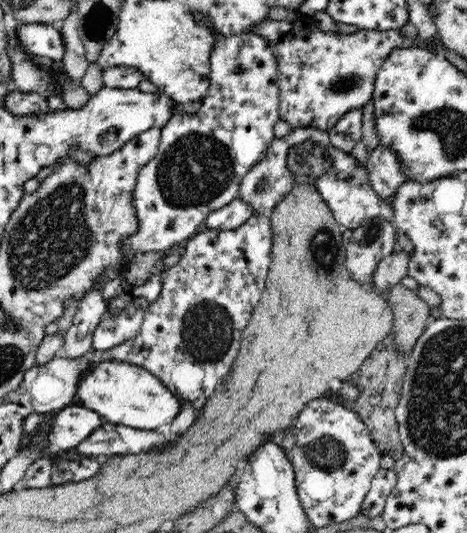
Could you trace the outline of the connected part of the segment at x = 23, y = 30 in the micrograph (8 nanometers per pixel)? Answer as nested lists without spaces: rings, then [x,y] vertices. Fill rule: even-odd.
[[[25,24],[16,26],[20,48],[31,56],[47,56],[58,63],[64,53],[64,40],[58,25]]]

